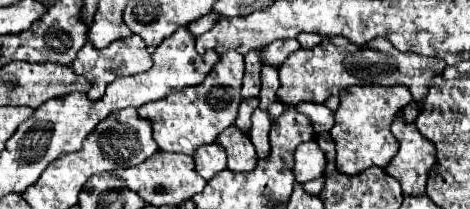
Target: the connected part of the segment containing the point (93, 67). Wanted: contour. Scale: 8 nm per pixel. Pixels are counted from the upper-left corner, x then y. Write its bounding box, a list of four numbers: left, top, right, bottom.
[72,34,152,100]

